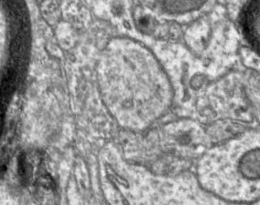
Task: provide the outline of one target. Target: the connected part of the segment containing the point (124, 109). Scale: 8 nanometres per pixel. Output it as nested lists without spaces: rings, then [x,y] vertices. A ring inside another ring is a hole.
[[[112,38],[99,55],[96,72],[102,100],[120,128],[144,133],[172,105],[173,89],[167,74],[154,54],[137,41]]]

